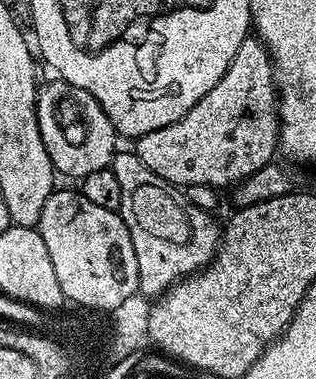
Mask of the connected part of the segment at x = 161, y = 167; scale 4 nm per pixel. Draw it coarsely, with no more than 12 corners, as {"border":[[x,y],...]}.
{"border":[[274,64],[220,84],[132,150],[173,186],[233,188],[280,150]]}

